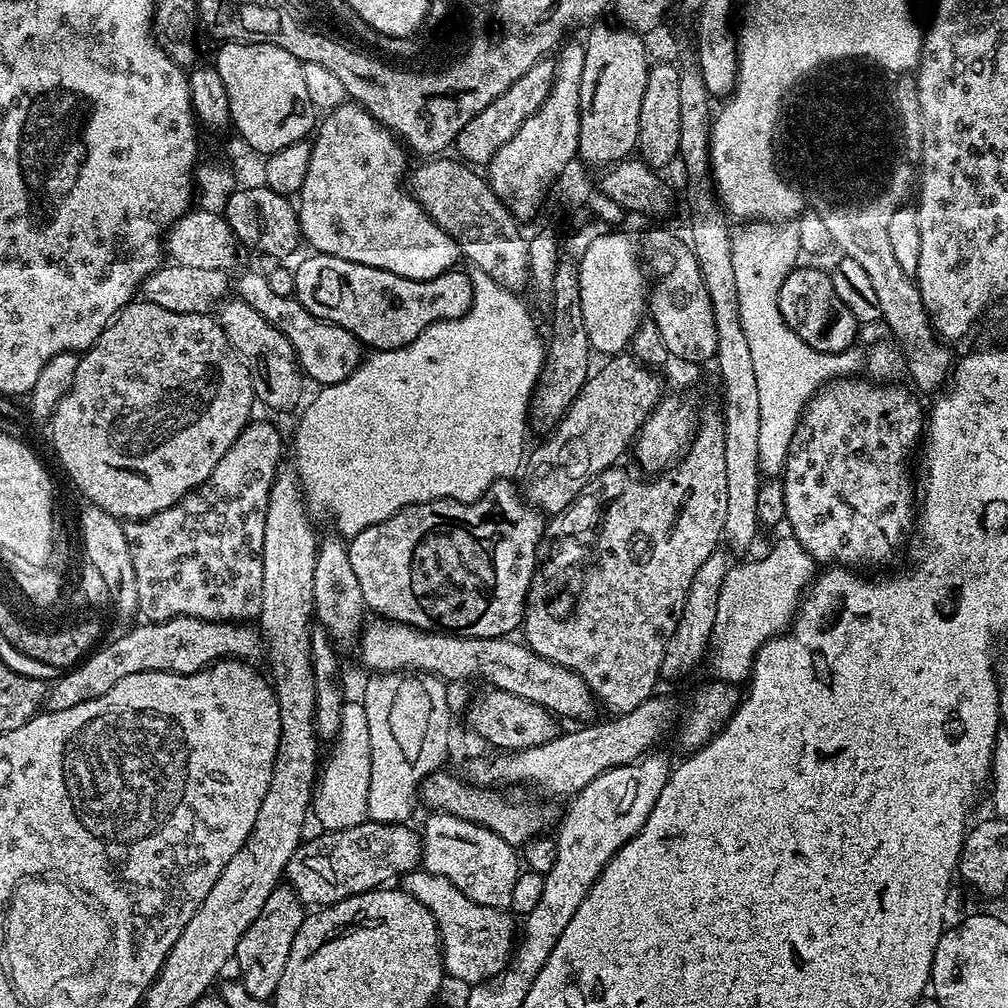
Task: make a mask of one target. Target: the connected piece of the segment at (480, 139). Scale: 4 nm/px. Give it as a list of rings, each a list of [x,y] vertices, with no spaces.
[[[545,58],[539,60],[534,66],[530,66],[530,70],[526,70],[526,74],[522,74],[522,78],[518,78],[518,82],[514,82],[514,86],[510,86],[501,96],[494,98],[494,102],[490,102],[490,106],[486,106],[486,110],[478,113],[456,135],[454,148],[455,151],[460,151],[458,156],[461,161],[472,166],[487,165],[488,161],[494,158],[494,154],[498,154],[501,146],[510,142],[510,138],[514,138],[514,134],[518,134],[522,122],[526,122],[526,118],[534,115],[550,94],[552,79],[556,77],[556,64],[550,61],[551,59]]]

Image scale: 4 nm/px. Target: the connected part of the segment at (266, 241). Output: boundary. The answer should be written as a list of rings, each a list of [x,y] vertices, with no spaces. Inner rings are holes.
[[[266,186],[260,188],[237,187],[230,194],[223,212],[224,221],[236,235],[237,245],[253,248],[264,256],[288,256],[299,244],[300,213],[297,205],[289,197],[278,194]]]

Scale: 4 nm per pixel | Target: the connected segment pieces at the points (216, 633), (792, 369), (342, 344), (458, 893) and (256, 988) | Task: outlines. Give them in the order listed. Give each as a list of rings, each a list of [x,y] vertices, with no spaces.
[[[179,616],[173,620],[140,622],[137,628],[122,633],[105,648],[97,647],[91,655],[79,661],[71,670],[65,671],[49,687],[46,704],[53,712],[70,710],[70,706],[78,706],[78,702],[86,702],[90,698],[106,694],[110,686],[122,682],[122,678],[130,678],[130,674],[194,674],[201,672],[209,664],[216,663],[217,660],[252,658],[248,656],[254,655],[259,648],[261,651],[261,633],[244,622],[210,622],[189,616]]]
[[[769,231],[755,239],[746,240],[738,246],[738,256],[734,262],[734,282],[738,282],[738,318],[746,334],[746,343],[750,346],[750,358],[754,358],[754,378],[758,378],[758,410],[760,411],[760,475],[764,478],[776,478],[784,471],[784,463],[790,450],[796,428],[800,425],[800,416],[812,396],[819,388],[838,380],[842,376],[851,376],[861,371],[866,360],[865,349],[853,346],[845,352],[819,352],[814,350],[786,322],[778,306],[778,294],[786,275],[784,256],[780,251],[786,248],[786,237]]]
[[[263,271],[244,272],[237,280],[235,277],[234,292],[239,300],[254,306],[254,310],[258,310],[258,314],[262,314],[262,318],[266,318],[266,322],[270,322],[274,330],[281,332],[286,342],[290,342],[300,364],[300,371],[307,379],[309,376],[310,379],[317,380],[317,385],[323,386],[337,384],[354,374],[362,359],[362,345],[350,330],[342,330],[342,326],[334,326],[330,322],[314,318],[310,310],[297,302],[295,295],[274,294]]]
[[[423,870],[409,872],[403,877],[402,887],[418,898],[418,902],[422,902],[422,906],[426,906],[436,919],[440,931],[440,948],[444,951],[444,971],[451,979],[453,976],[461,980],[464,986],[481,984],[483,980],[498,975],[512,959],[518,924],[511,911],[482,906],[466,898],[466,894],[462,894],[462,890],[458,890],[458,886],[454,886],[454,882],[448,878]]]
[[[278,886],[270,894],[270,898],[266,898],[266,906],[262,906],[262,914],[258,914],[258,918],[254,918],[246,934],[242,934],[236,947],[234,964],[240,967],[238,973],[240,983],[246,986],[246,990],[254,998],[271,1001],[275,997],[278,978],[282,978],[282,970],[286,970],[286,958],[290,958],[290,946],[294,946],[294,934],[298,934],[298,926],[302,926],[305,915],[305,905],[300,903],[296,893],[287,886]]]

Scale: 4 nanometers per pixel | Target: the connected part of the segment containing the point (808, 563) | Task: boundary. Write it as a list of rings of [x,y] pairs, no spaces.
[[[791,534],[778,541],[761,560],[740,564],[737,568],[736,565],[729,567],[720,591],[721,597],[727,600],[730,618],[724,627],[725,668],[718,672],[719,679],[740,686],[751,677],[752,664],[760,647],[767,640],[781,635],[795,621],[796,609],[814,579],[812,568],[812,556]]]

